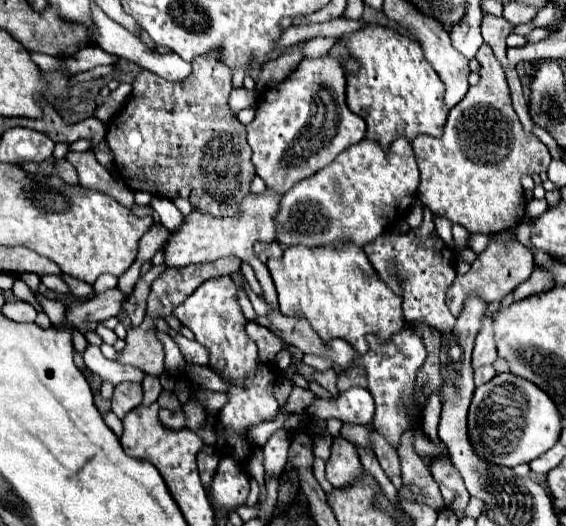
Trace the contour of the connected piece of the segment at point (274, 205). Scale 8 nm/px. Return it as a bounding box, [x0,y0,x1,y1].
[163,188,283,304]

